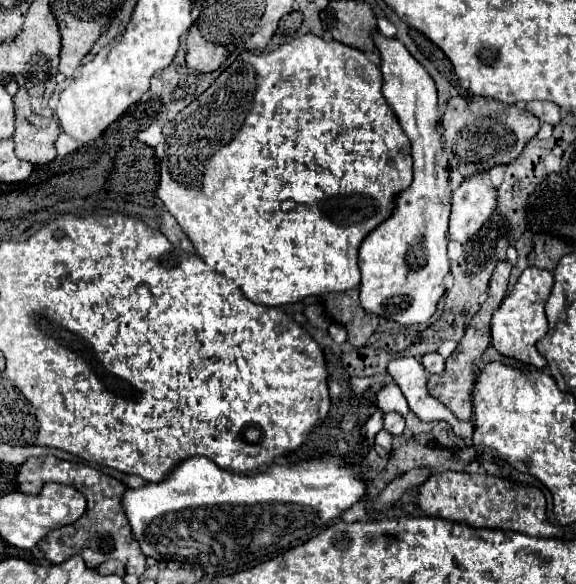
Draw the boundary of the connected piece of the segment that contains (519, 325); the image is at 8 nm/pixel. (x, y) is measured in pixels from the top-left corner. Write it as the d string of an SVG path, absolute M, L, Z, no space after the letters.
M528 267L520 275L514 289L504 297L502 305L496 309L496 313L492 317L492 347L500 355L512 357L512 359L516 359L524 365L536 367L536 369L546 367L546 359L538 353L536 341L542 339L548 331L548 321L544 315L544 303L550 295L552 283L554 283L552 273L538 269L538 267Z

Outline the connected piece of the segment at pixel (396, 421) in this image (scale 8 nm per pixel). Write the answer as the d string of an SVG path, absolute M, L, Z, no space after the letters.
M396 411L386 413L386 417L384 417L384 429L386 431L390 431L392 435L402 435L404 427L406 427L406 421L400 413L396 413Z

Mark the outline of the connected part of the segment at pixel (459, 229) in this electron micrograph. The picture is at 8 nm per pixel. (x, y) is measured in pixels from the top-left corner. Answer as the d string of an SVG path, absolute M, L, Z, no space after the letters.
M488 171L464 177L452 193L452 215L448 239L466 243L492 217L498 205L498 189L492 185Z

